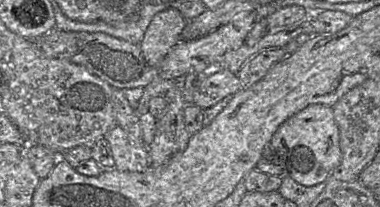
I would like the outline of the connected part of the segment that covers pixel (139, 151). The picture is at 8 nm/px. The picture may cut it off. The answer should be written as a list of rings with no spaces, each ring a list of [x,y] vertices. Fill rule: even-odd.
[[[115,124],[106,134],[114,167],[120,171],[144,172],[150,166],[149,152],[146,146],[135,146],[126,132]]]

